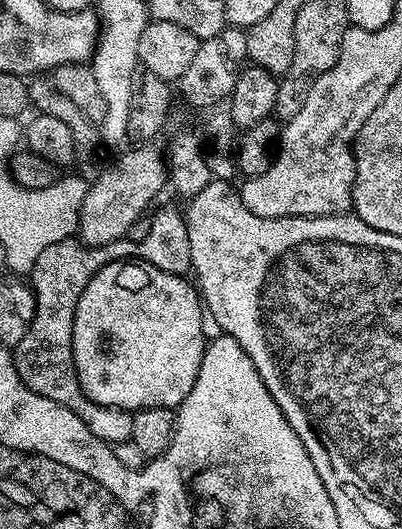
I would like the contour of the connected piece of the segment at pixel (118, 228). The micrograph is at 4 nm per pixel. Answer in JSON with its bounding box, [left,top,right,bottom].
[77,146,168,248]

